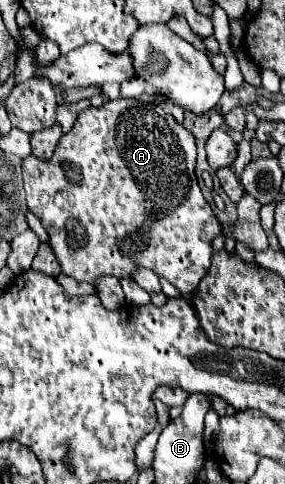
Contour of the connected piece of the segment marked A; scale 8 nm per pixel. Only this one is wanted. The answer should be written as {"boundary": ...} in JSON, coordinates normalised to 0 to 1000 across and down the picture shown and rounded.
{"boundary":[[[411,205],[411,209],[368,209],[347,225],[340,221],[312,221],[291,233],[277,233],[263,262],[249,267],[249,275],[221,279],[186,324],[172,333],[144,333],[116,320],[81,329],[81,382],[88,382],[88,399],[95,399],[95,428],[144,452],[165,486],[172,486],[172,506],[200,531],[200,543],[214,548],[214,564],[256,572],[263,581],[298,581],[340,593],[347,576],[368,568],[396,568],[411,576],[439,576],[460,572],[460,564],[481,552],[509,552],[530,556],[544,568],[586,576],[600,589],[614,589],[642,614],[677,618],[698,581],[719,572],[733,548],[740,548],[740,527],[747,527],[747,494],[768,490],[775,477],[775,461],[754,448],[740,424],[719,415],[698,378],[691,378],[691,362],[684,362],[684,329],[691,329],[691,304],[684,304],[684,283],[642,267],[635,254],[621,254],[607,246],[600,233],[586,233],[586,225],[572,225],[565,217],[544,213],[495,213],[481,205]]]}

